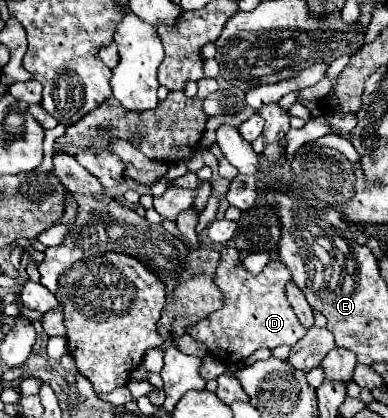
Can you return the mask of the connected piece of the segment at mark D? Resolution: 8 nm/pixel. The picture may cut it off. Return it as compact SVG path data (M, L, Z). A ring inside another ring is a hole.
M225 246L221 250L221 262L213 272L215 286L223 292L223 308L211 312L207 318L185 328L185 332L203 342L209 354L215 354L227 364L239 364L259 348L275 348L281 344L293 346L305 334L305 328L297 320L291 304L285 298L285 284L291 280L287 268L279 260L269 260L259 274L251 274L241 258L239 250Z

